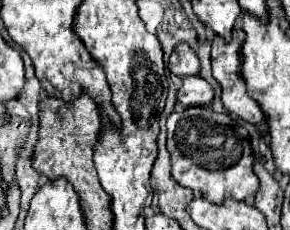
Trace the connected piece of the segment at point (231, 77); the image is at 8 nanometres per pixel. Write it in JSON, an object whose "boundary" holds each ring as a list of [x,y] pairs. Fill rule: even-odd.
{"boundary":[[[236,28],[232,40],[226,44],[222,38],[212,42],[212,74],[222,86],[222,102],[228,112],[238,114],[242,120],[258,126],[262,136],[268,134],[268,122],[262,108],[254,98],[246,94],[246,82],[240,74],[240,48],[244,42],[244,32]]]}

